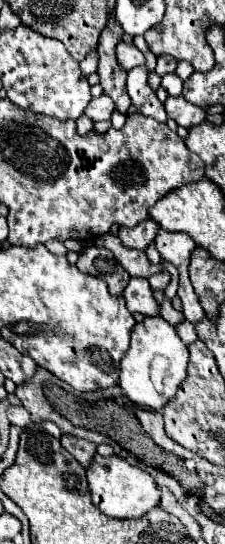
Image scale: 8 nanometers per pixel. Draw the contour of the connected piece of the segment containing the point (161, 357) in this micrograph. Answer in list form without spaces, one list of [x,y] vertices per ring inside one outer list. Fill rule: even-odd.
[[[160,316],[144,318],[144,322],[132,328],[130,348],[120,362],[120,388],[134,404],[162,410],[176,396],[180,382],[186,378],[186,362],[188,348],[178,338],[174,326]]]

